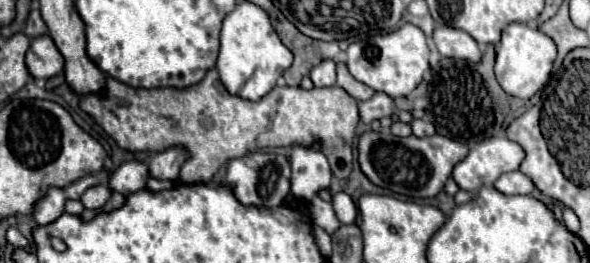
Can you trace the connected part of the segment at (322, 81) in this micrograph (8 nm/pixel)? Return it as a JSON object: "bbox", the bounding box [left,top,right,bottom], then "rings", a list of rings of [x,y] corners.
{"bbox":[311,61,335,87],"rings":[[[323,61],[311,69],[311,81],[315,87],[333,87],[335,85],[335,63]]]}

